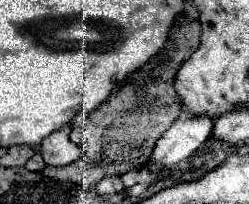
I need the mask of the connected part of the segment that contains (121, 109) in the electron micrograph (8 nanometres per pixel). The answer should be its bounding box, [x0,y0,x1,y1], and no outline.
[41,18,199,188]

